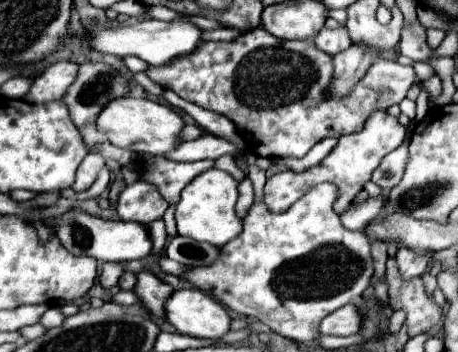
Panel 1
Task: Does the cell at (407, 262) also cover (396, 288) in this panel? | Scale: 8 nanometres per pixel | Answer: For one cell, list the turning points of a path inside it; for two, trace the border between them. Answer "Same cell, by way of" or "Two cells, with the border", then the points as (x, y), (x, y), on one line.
Two cells, with the border (395, 258), (397, 264), (397, 273), (400, 273), (401, 281), (411, 281), (412, 278), (422, 277)

